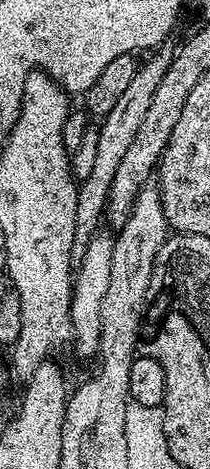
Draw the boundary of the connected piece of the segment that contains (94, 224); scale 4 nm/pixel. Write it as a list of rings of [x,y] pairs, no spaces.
[[[155,51],[151,55],[155,55],[151,60],[143,59],[139,63],[136,78],[132,78],[132,83],[124,89],[124,95],[116,101],[116,106],[112,106],[112,110],[108,110],[108,114],[101,117],[100,123],[97,125],[98,145],[96,146],[96,159],[92,165],[92,174],[88,174],[88,178],[78,185],[76,234],[72,242],[72,261],[74,262],[84,258],[84,250],[88,246],[88,242],[94,237],[95,232],[99,231],[98,219],[100,221],[103,219],[108,194],[112,190],[112,178],[116,178],[116,169],[119,168],[130,143],[136,139],[140,122],[152,102],[152,97],[156,94],[156,86],[160,86],[160,78],[164,78],[164,70],[168,70],[168,66],[172,62],[174,52],[162,51]]]

